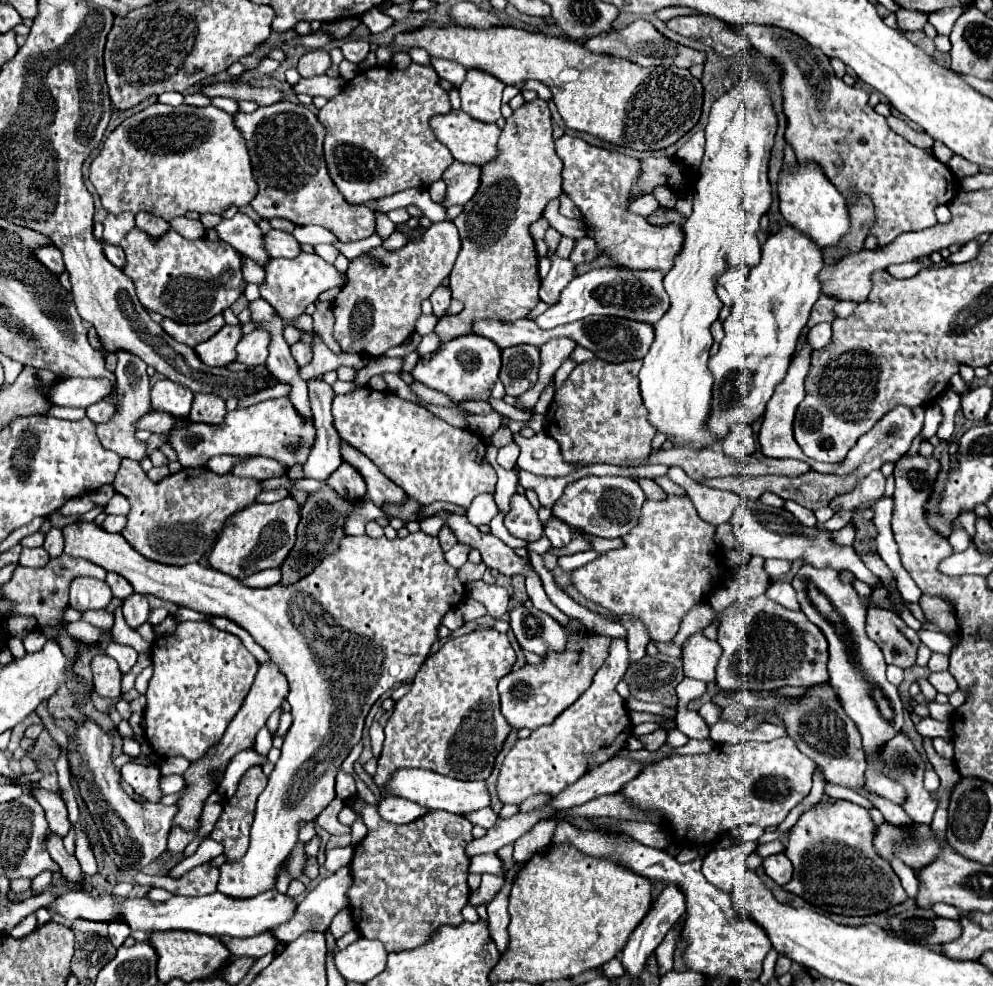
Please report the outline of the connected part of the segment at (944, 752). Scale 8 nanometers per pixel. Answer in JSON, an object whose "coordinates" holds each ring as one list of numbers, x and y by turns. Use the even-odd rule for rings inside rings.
{"coordinates":[[936,737,932,739,932,744,936,752,938,752,942,756,949,756,954,754,954,747,951,742,948,742,946,739,942,737]]}

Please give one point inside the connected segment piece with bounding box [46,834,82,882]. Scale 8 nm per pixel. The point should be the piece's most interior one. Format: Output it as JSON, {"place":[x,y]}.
{"place":[68,864]}

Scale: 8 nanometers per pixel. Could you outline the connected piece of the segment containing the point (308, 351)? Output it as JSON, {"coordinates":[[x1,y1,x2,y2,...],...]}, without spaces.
{"coordinates":[[302,341,292,346,292,356,300,362,300,366,306,366,309,364,313,357,312,347]]}

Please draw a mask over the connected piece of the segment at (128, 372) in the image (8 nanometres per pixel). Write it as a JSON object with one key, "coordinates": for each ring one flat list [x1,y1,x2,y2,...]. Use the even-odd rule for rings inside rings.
{"coordinates":[[118,352,118,366,114,370,116,376,116,414,104,422,98,424,98,438,100,444,106,450,116,452,120,458,130,458,140,462,146,456,146,442,140,442,136,434,136,424,142,416,150,412,150,384,148,384,148,374,146,374,146,364,128,352]]}

